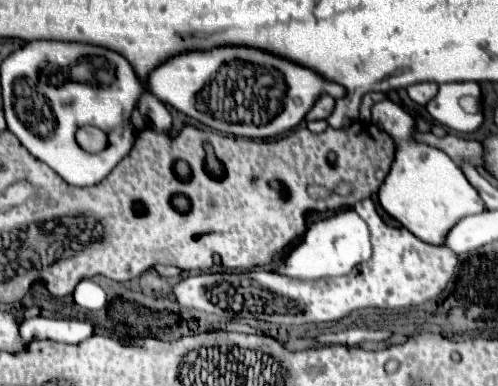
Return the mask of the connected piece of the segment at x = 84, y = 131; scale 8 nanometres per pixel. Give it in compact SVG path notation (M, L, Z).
M82 126L76 132L76 142L80 142L80 148L86 148L86 152L100 152L106 148L104 132L94 126Z

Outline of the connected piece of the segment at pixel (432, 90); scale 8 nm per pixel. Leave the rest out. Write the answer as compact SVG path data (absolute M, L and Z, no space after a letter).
M422 82L422 84L412 84L406 88L410 100L414 100L420 106L426 106L438 92L438 86L434 82Z

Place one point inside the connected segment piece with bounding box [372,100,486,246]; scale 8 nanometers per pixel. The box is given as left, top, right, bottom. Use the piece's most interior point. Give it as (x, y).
(424, 191)

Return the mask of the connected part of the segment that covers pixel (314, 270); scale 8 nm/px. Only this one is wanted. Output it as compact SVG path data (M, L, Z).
M338 212L330 218L324 218L310 226L306 232L306 238L294 246L288 258L282 258L274 270L282 276L300 278L300 280L316 280L322 276L344 276L348 274L356 264L366 262L372 256L370 248L370 234L366 222L354 212Z

